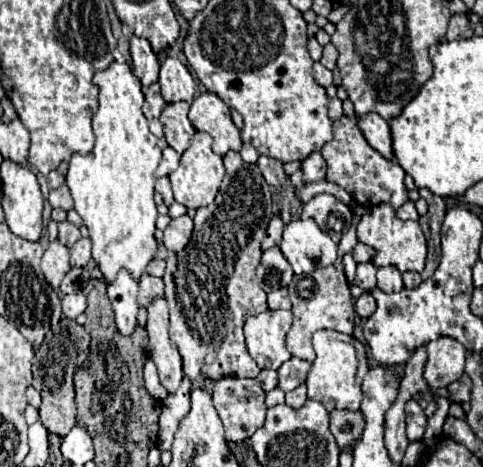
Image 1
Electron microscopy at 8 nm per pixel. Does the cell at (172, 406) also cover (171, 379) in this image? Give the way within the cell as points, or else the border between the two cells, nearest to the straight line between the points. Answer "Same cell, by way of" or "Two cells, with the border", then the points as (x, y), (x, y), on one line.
Two cells, with the border (168, 394), (176, 394), (176, 391), (179, 389), (179, 386), (181, 385), (181, 382), (184, 380), (184, 378)

